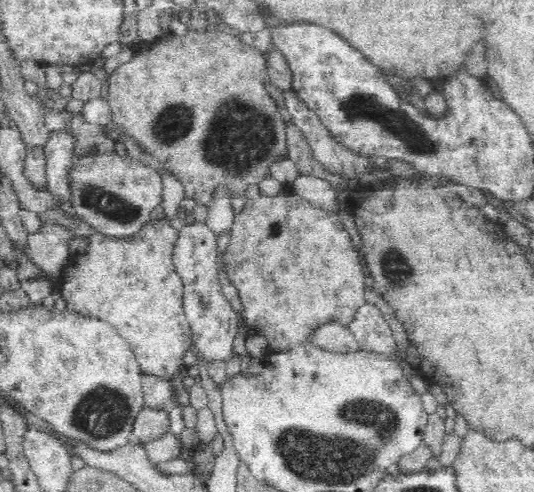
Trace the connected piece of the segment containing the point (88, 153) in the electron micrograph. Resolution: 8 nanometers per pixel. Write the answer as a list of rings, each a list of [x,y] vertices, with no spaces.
[[[92,142],[90,146],[83,146],[72,159],[67,181],[70,190],[70,209],[74,217],[79,217],[79,223],[90,225],[94,231],[106,237],[129,238],[138,233],[152,219],[150,213],[160,205],[162,182],[155,167],[147,167],[143,161],[116,154],[109,145],[100,146]]]

